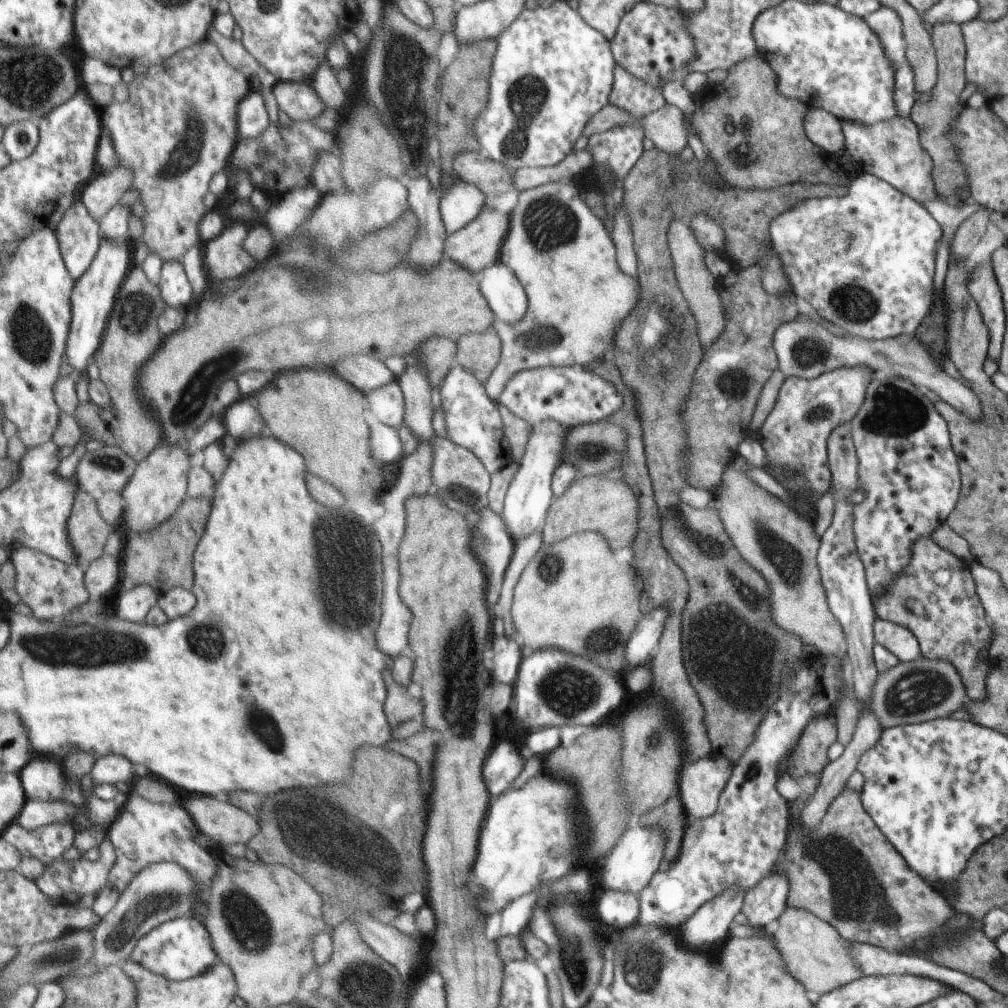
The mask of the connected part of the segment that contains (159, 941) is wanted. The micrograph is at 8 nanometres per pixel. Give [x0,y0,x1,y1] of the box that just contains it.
[131,917,222,981]

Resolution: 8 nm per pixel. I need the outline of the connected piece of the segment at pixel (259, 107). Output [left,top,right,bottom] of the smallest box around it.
[241,92,272,139]

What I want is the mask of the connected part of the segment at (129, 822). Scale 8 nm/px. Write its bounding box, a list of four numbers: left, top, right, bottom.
[108,791,219,910]

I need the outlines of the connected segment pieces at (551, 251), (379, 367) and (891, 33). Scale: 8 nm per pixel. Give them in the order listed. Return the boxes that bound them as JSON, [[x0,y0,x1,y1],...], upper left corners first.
[[500,180,642,374],[335,354,396,393],[864,5,908,74]]

